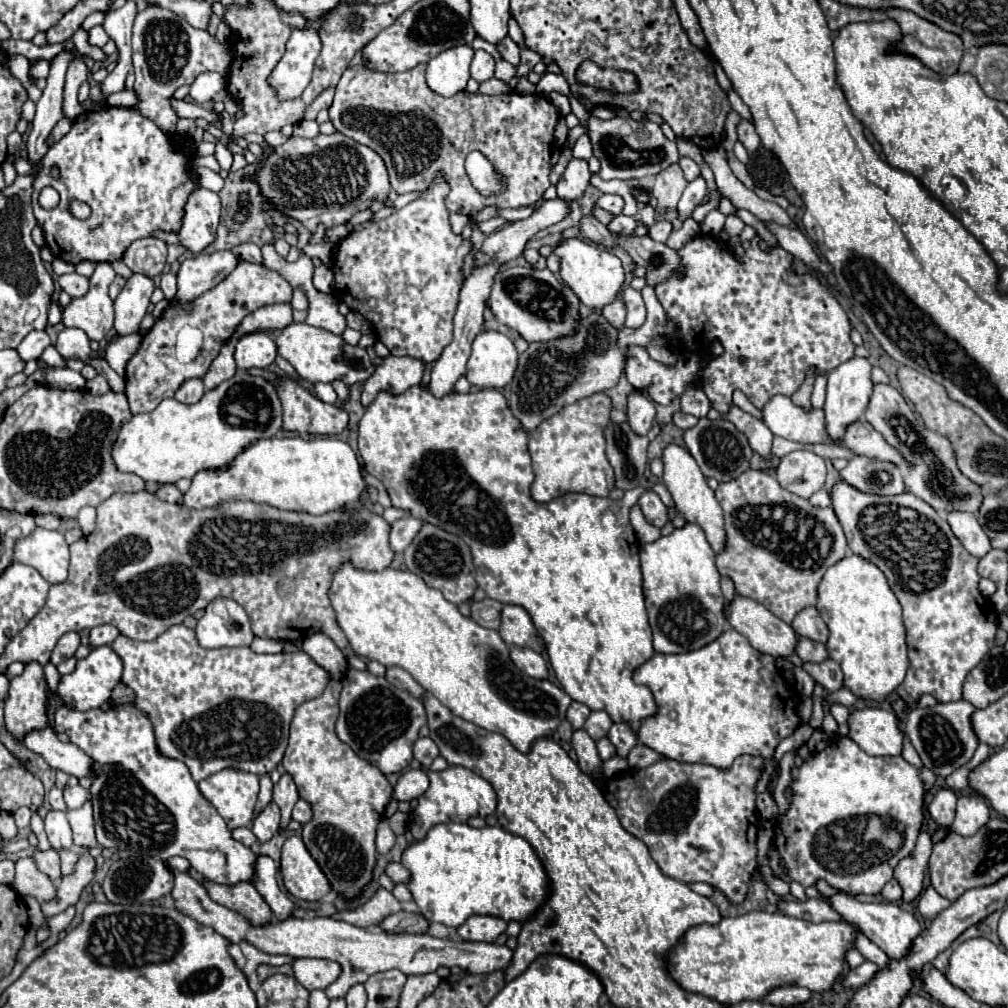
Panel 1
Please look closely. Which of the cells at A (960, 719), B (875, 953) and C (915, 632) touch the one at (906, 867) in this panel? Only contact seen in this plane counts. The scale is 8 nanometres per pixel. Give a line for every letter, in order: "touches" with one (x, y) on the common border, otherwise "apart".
A: apart
B: apart
C: apart

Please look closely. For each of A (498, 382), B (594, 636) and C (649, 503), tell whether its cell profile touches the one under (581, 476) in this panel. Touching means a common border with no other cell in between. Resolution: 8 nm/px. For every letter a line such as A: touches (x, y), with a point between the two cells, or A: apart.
A: apart
B: touches (556, 497)
C: apart

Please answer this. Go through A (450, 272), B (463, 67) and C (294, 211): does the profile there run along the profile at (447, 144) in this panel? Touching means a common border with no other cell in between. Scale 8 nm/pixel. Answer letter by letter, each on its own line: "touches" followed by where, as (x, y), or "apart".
A: touches (445, 196)
B: touches (434, 91)
C: touches (371, 149)

